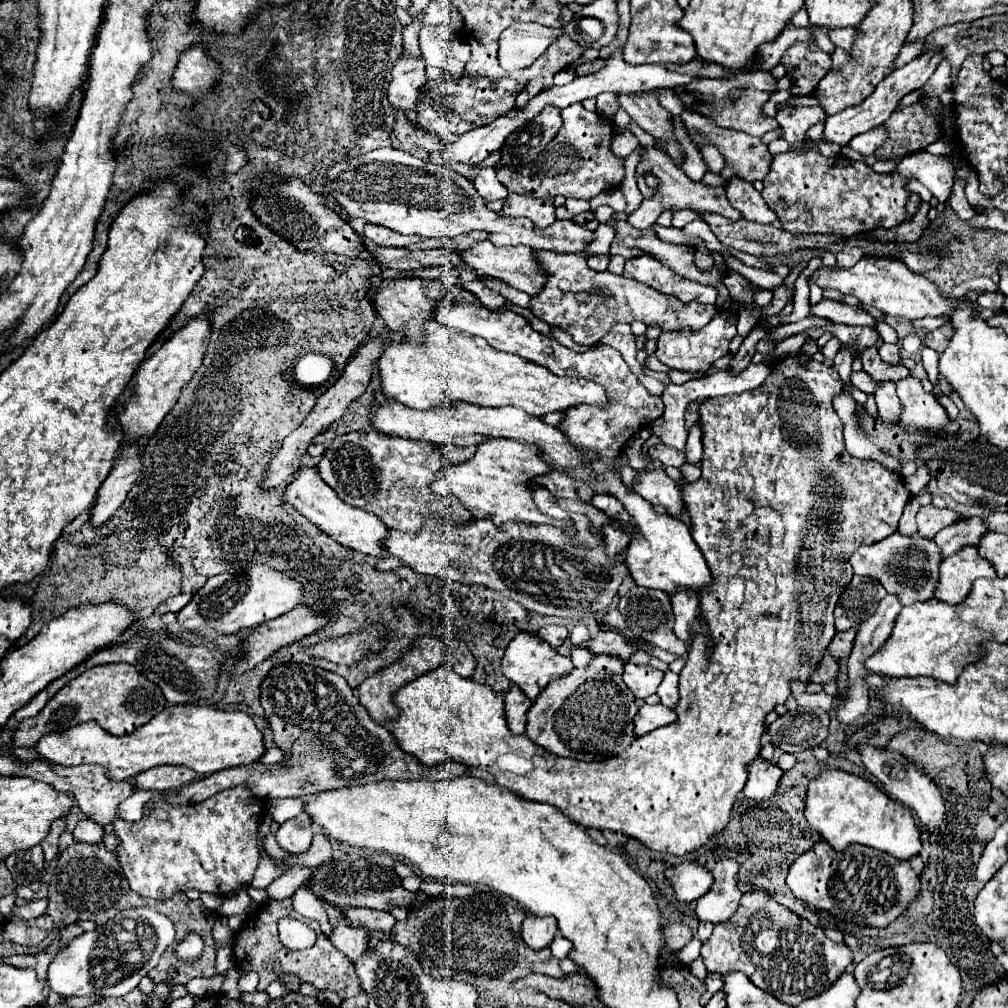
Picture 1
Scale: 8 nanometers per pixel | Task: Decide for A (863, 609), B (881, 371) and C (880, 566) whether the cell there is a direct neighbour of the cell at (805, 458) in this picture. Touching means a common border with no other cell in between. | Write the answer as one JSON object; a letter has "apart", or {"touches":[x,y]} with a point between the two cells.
{"A":{"touches":[836,603]},"B":"apart","C":{"touches":[863,545]}}

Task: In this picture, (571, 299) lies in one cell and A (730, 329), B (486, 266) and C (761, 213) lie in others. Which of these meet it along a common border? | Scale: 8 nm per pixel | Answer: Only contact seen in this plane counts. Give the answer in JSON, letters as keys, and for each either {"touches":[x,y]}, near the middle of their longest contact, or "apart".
{"A":{"touches":[691,327]},"B":{"touches":[544,269]},"C":"apart"}

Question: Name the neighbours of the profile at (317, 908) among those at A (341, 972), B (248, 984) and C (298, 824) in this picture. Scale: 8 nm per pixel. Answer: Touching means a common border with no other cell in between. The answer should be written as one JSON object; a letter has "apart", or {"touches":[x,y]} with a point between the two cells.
{"A":{"touches":[303,915]},"B":"apart","C":"apart"}

